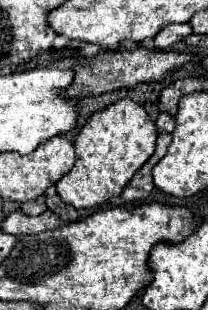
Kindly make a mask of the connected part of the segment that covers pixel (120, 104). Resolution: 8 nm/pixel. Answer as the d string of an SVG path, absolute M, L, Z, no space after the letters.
M121 98L115 104L97 110L89 116L81 132L73 138L77 162L75 166L55 184L57 194L63 202L81 208L93 208L107 202L113 196L119 196L125 184L133 178L147 158L155 150L157 130L147 112L133 102L131 98Z

